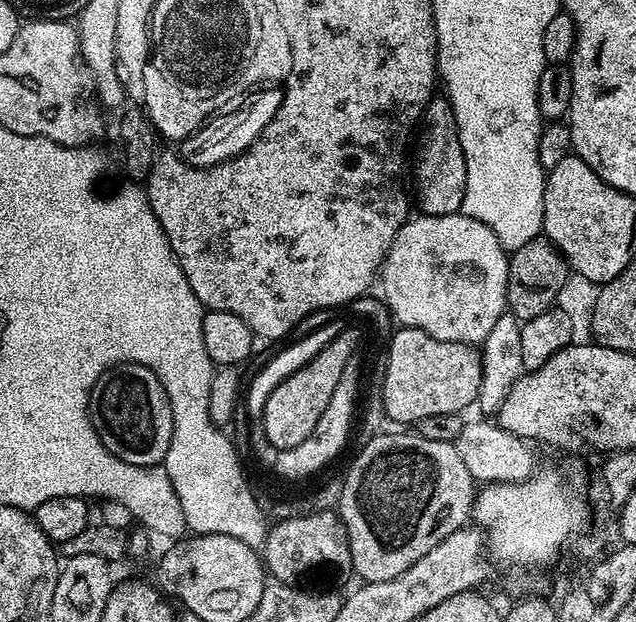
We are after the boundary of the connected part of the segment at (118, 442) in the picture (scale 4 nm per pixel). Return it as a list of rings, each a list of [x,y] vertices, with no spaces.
[[[123,363],[99,376],[89,394],[89,420],[115,457],[135,466],[164,464],[173,436],[173,414],[159,377],[144,363]]]

